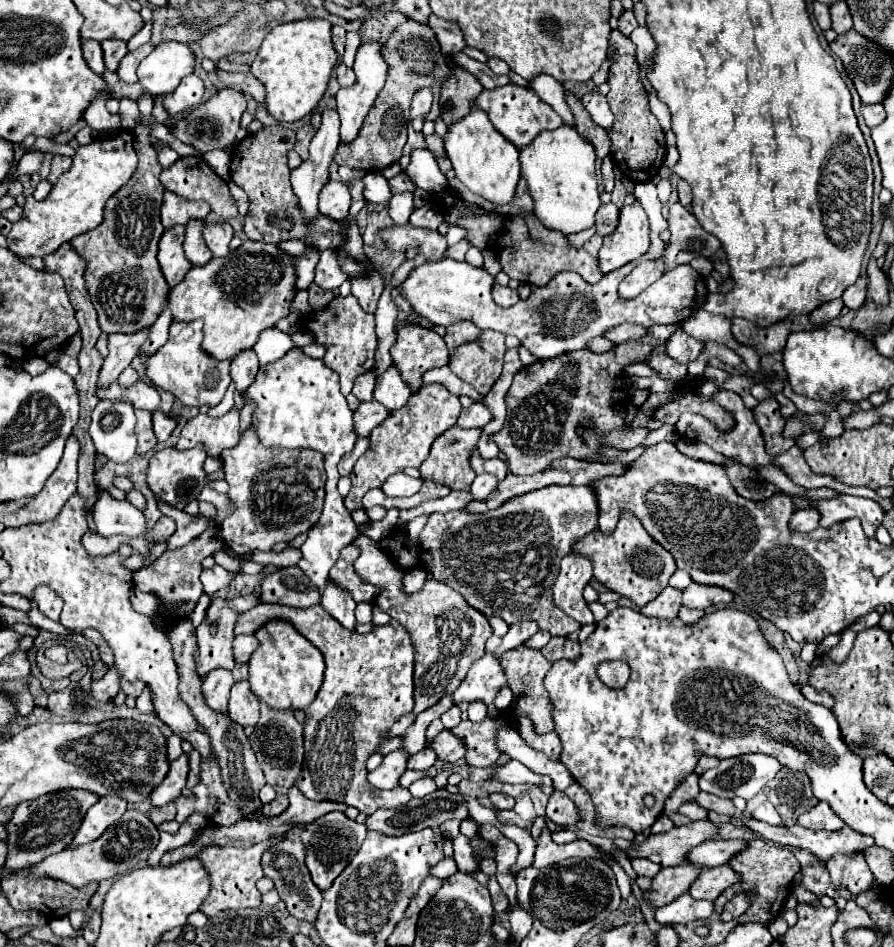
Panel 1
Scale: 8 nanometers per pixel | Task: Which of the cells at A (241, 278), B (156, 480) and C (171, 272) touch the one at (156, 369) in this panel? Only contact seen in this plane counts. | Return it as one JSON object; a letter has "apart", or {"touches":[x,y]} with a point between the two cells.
{"A":{"touches":[202,338]},"B":"apart","C":"apart"}

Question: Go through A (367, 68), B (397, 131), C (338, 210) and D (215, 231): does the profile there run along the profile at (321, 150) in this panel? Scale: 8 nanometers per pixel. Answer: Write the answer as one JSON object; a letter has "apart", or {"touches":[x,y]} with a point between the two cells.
{"A":{"touches":[339,124]},"B":{"touches":[335,151]},"C":{"touches":[319,195]},"D":"apart"}

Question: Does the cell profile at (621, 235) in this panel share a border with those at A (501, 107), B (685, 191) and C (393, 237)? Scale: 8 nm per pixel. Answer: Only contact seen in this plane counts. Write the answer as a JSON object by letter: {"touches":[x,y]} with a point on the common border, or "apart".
{"A":"apart","B":"apart","C":"apart"}

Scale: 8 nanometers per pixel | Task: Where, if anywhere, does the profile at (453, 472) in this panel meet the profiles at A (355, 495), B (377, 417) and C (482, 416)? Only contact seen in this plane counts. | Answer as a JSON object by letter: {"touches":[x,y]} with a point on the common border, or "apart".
{"A":{"touches":[432,444]},"B":"apart","C":{"touches":[468,428]}}

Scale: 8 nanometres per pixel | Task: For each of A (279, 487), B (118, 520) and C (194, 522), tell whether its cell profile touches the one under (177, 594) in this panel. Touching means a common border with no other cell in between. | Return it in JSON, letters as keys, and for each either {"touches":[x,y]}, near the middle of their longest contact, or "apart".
{"A":{"touches":[221,535]},"B":"apart","C":{"touches":[191,539]}}

